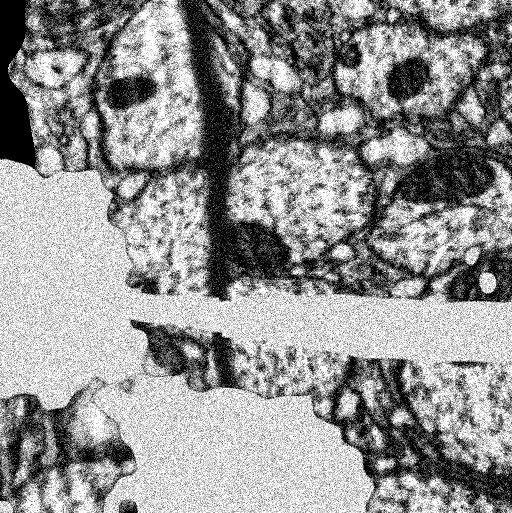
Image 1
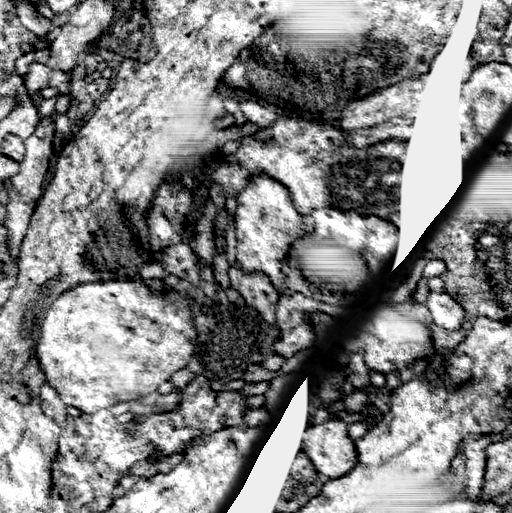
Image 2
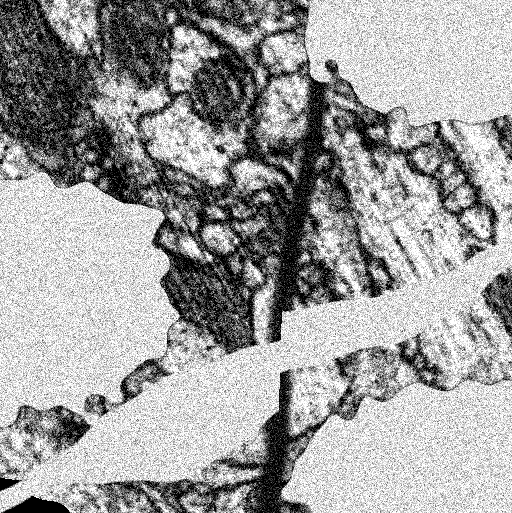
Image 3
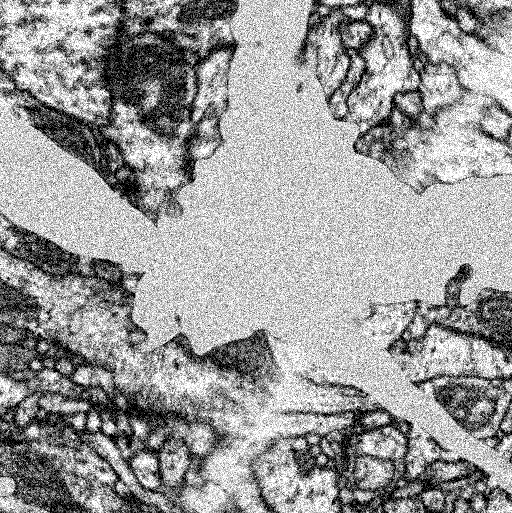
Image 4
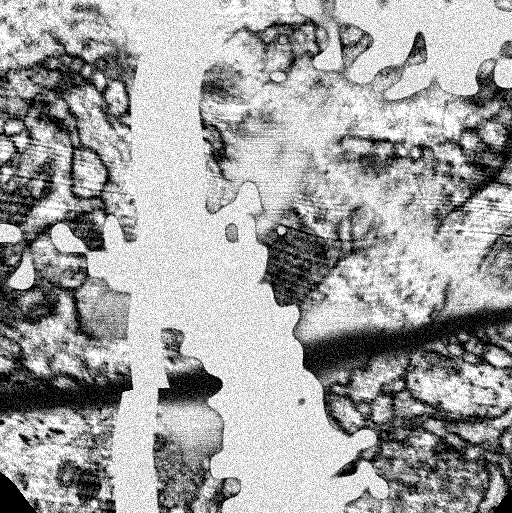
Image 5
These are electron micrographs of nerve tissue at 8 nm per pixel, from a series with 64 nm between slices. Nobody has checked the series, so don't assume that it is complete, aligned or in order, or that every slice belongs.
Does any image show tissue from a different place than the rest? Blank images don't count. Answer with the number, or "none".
1

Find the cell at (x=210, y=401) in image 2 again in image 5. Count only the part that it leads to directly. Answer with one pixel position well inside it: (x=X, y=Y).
(x=424, y=193)

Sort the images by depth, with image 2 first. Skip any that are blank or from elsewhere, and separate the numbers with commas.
2, 3, 5, 4

